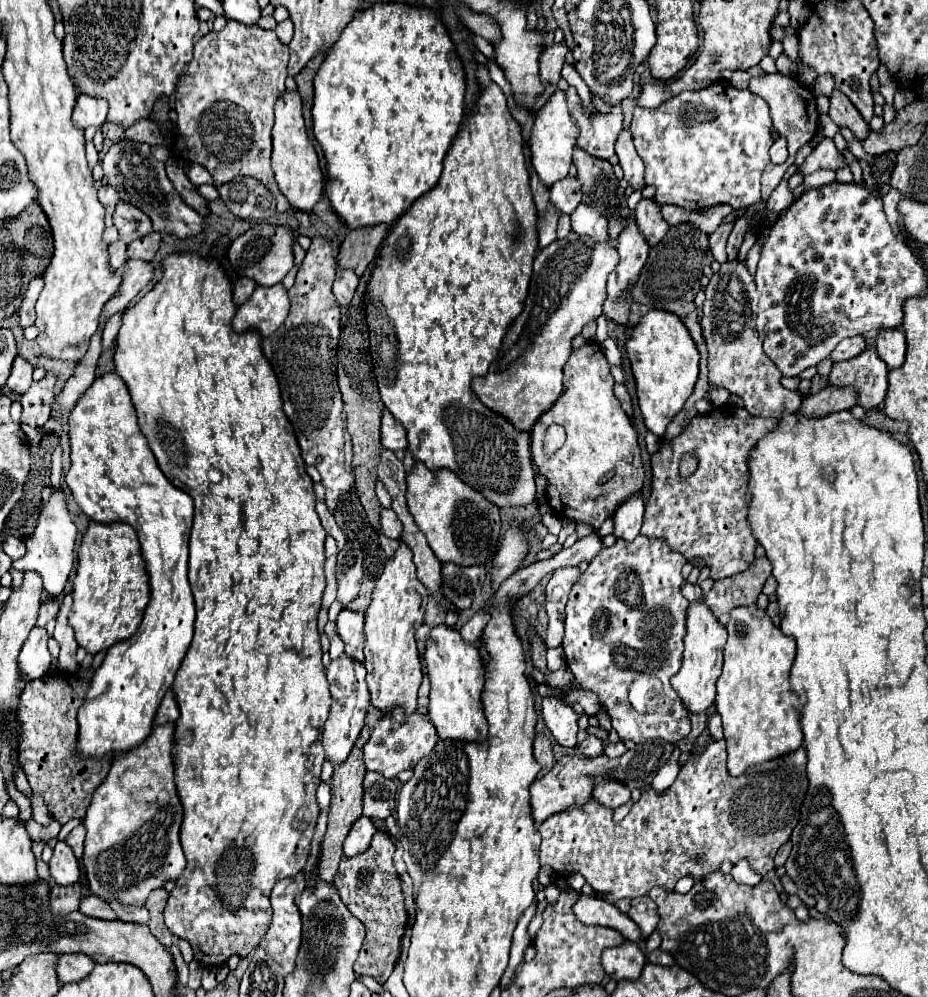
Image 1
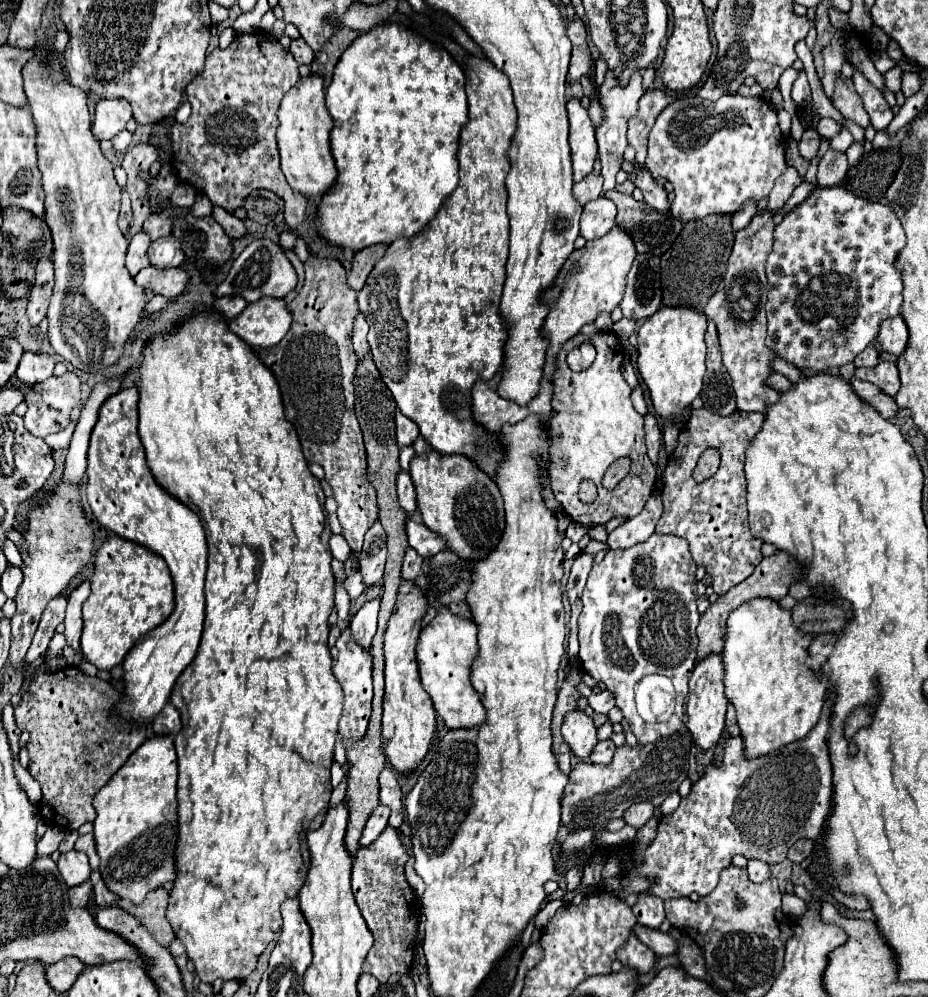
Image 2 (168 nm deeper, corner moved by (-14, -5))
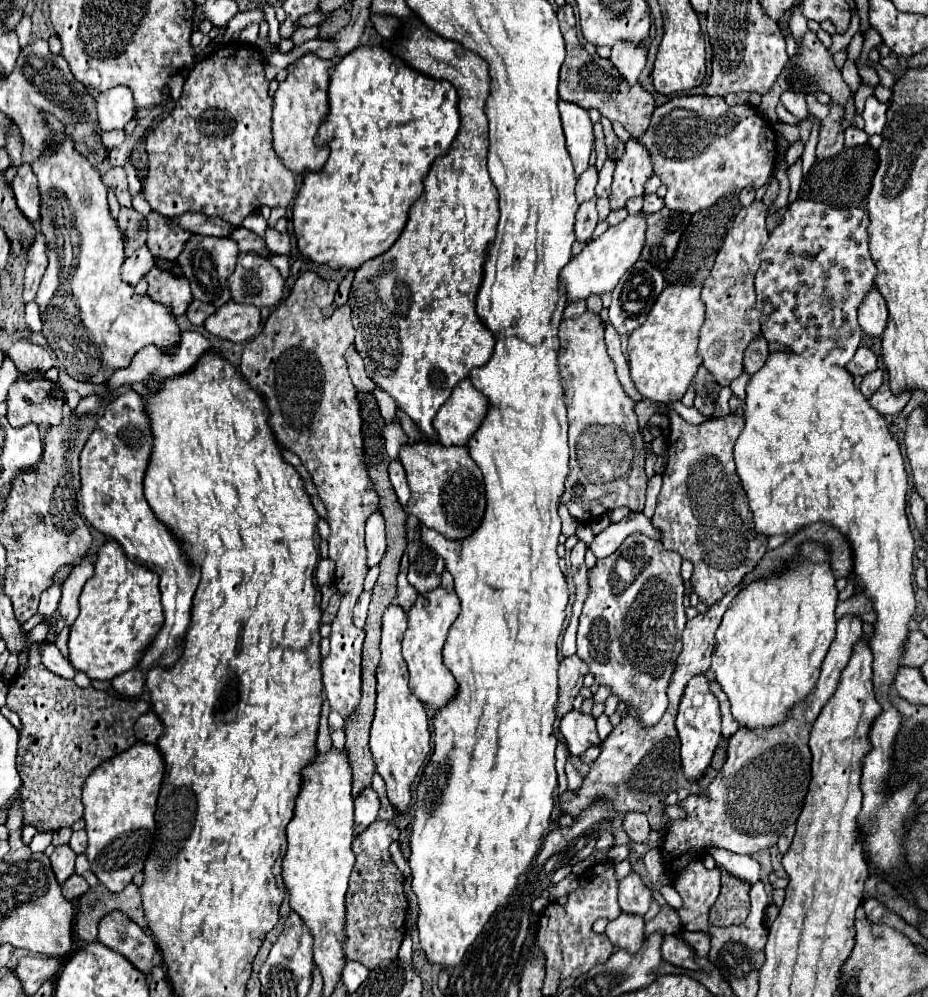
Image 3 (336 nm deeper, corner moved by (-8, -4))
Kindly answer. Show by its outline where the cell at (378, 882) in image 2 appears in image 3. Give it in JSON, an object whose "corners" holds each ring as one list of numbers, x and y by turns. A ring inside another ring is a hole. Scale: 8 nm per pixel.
{"corners":[[374,821,366,833,358,835,352,843,352,851,356,855,356,863,350,875,350,887,346,893,346,959,348,961,358,961,362,965,366,965,368,969,376,969,382,961,390,959,398,959,398,949,402,945,402,939,406,935,406,913,408,913,408,901,404,895,404,875,400,873,400,869,396,867,396,863,390,857,390,843,396,841,400,835,398,827,394,823,386,823,386,821]]}

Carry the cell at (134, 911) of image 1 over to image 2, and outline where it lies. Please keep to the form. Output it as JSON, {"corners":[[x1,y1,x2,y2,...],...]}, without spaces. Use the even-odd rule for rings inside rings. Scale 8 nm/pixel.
{"corners":[[92,870,90,882,92,882,92,886,94,886,94,898,96,898,96,904,98,904,98,906,110,904,110,902,114,900,114,894,106,888,106,884,104,884,104,880,100,878,100,872,98,872,98,870]]}

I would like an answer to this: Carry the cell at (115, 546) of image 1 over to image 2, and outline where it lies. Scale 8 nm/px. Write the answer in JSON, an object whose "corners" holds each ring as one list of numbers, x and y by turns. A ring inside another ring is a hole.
{"corners":[[110,536,96,554,92,592,82,604,84,630,80,650,98,670,112,670,122,664,140,636,160,626,174,610,174,584,166,562,148,548]]}

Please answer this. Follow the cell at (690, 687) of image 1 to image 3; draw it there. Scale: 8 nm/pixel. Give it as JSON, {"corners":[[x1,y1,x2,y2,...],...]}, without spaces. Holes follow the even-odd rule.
{"corners":[[708,675,692,677,684,689,678,717,676,717,676,729,680,737,680,757,682,757,684,775,688,779,698,779,704,773,704,769,710,765,714,749,720,741,720,723,722,723,720,705,716,695,710,691]]}

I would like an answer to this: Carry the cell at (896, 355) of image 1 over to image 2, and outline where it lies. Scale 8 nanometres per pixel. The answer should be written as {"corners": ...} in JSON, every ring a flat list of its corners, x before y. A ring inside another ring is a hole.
{"corners":[[894,316,894,318,888,318,880,324,880,330,878,330,878,342,880,346,886,350,886,352,892,352,892,354,902,354,906,344,908,344,908,328,904,324,904,320,900,320,902,316]]}

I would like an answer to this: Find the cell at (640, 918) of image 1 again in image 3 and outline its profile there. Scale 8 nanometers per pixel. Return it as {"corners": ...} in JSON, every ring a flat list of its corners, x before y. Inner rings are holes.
{"corners":[[632,871,628,877,624,877,618,885,618,905,622,913,630,915,644,915,650,909,652,895,642,877]]}

